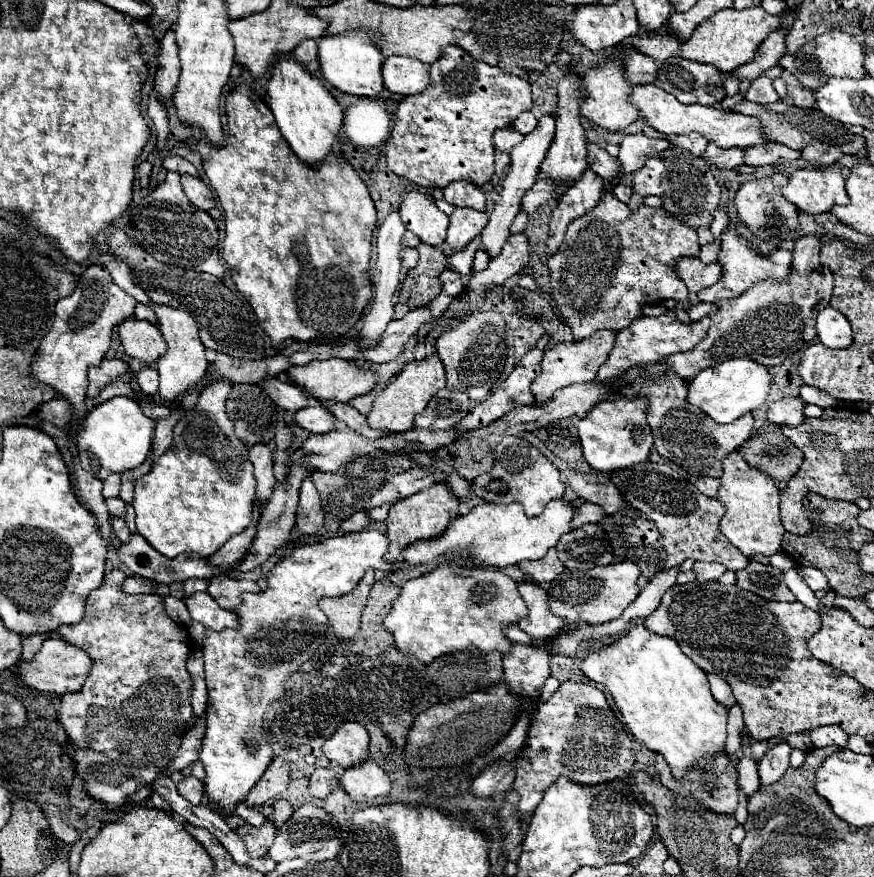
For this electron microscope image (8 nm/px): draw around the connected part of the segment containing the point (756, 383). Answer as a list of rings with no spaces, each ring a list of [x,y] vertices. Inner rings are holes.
[[[727,359],[717,367],[703,369],[695,379],[689,381],[689,403],[699,407],[717,423],[731,423],[741,415],[761,407],[771,391],[773,375],[761,363],[751,359]]]

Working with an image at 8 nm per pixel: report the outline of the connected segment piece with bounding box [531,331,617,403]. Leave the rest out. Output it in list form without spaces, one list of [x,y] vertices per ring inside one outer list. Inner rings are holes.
[[[595,331],[595,335],[583,339],[583,341],[571,341],[571,343],[557,343],[551,345],[541,361],[541,373],[531,385],[531,391],[535,395],[537,403],[545,403],[553,397],[553,393],[561,387],[573,385],[573,383],[589,383],[597,377],[599,367],[607,361],[609,351],[615,345],[617,331]]]

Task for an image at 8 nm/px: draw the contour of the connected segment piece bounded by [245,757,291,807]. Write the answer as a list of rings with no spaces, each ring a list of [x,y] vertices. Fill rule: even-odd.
[[[275,757],[259,783],[249,791],[245,805],[247,807],[261,807],[267,801],[277,799],[289,785],[289,763],[283,757]]]

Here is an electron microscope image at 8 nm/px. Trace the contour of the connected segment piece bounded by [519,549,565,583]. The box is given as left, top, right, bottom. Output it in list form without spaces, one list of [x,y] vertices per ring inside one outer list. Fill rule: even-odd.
[[[551,549],[543,559],[539,561],[523,561],[519,565],[519,569],[525,573],[527,579],[533,579],[537,583],[549,583],[553,581],[557,575],[561,575],[565,571],[563,563],[557,557],[557,551]]]

